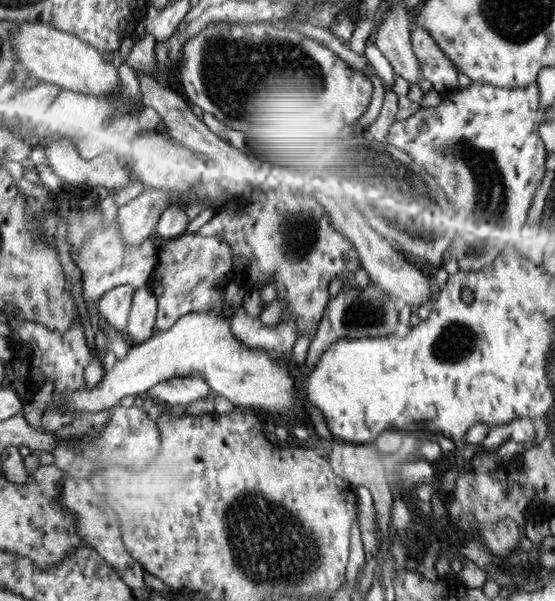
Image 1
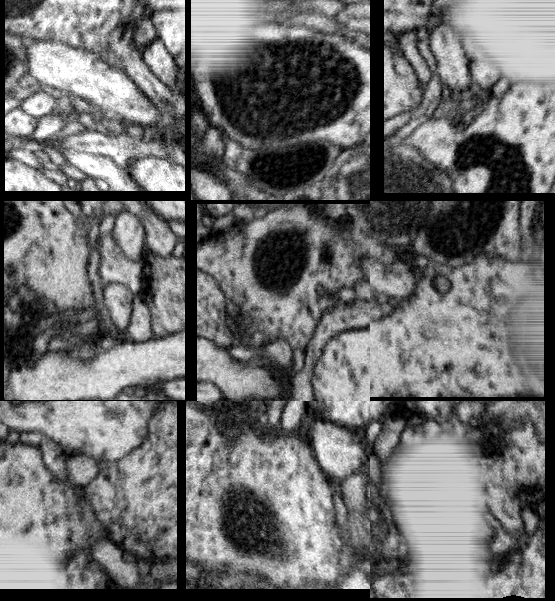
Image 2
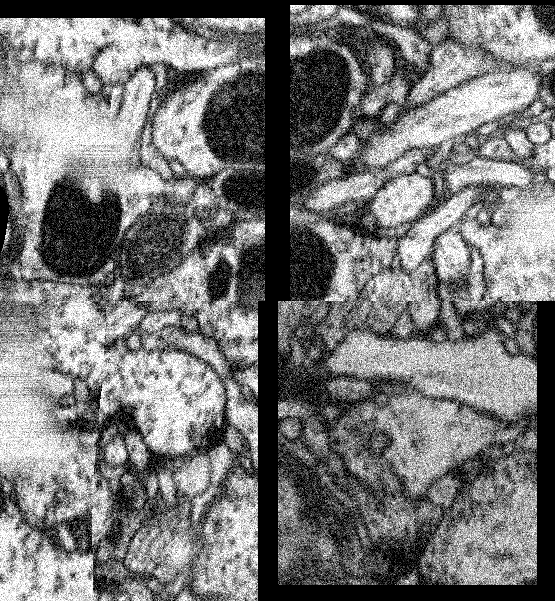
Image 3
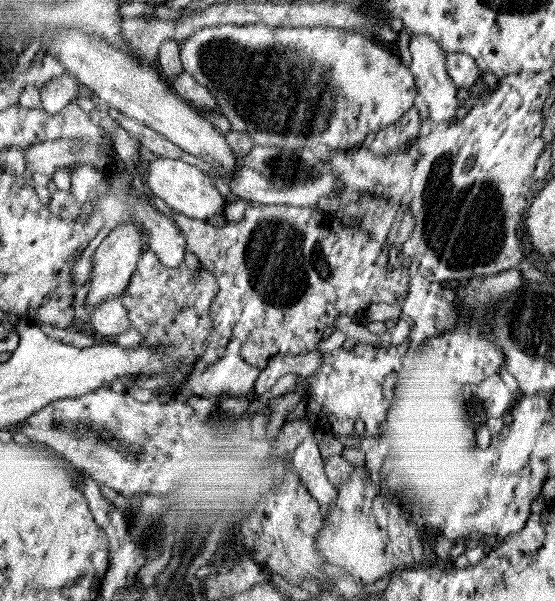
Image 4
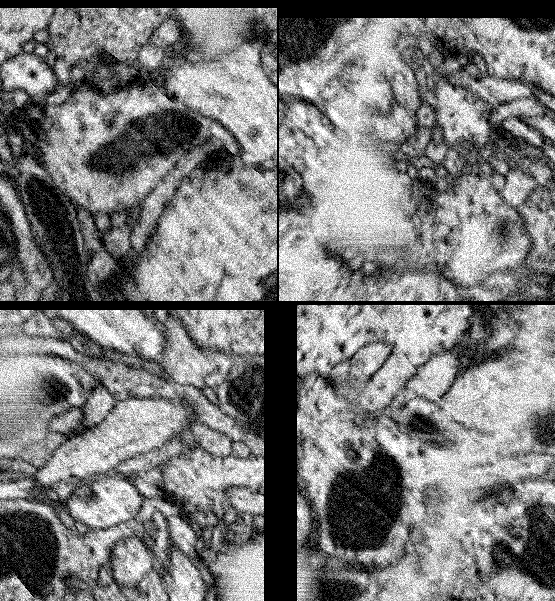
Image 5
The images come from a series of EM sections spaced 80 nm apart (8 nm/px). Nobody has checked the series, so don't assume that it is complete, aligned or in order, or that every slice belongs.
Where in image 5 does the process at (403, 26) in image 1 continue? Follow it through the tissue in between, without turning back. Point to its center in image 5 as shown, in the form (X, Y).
(432, 376)

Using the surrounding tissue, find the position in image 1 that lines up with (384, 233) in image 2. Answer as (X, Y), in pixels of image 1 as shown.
(412, 235)

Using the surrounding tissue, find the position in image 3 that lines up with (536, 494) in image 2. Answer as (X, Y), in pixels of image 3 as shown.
(9, 472)

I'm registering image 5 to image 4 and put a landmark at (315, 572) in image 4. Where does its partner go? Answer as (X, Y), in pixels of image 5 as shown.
(520, 276)

